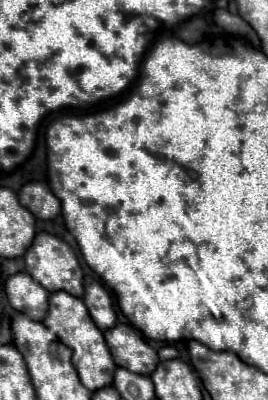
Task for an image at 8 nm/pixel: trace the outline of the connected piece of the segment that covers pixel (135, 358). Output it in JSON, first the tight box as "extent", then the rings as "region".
{"extent":[104,325,158,375],"region":[[[116,325],[104,331],[108,349],[118,367],[132,373],[152,375],[158,365],[158,353],[144,341],[144,337],[130,325]]]}

